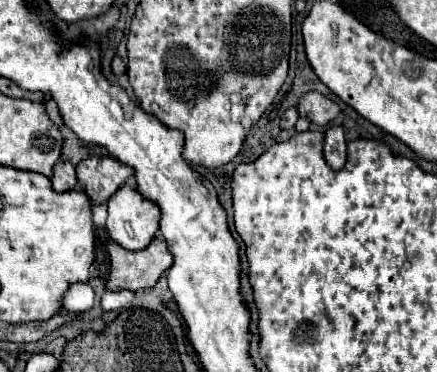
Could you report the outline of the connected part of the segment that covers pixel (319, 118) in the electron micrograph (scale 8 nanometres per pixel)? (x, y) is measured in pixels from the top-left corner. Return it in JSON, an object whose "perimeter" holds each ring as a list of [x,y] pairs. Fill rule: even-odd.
{"perimeter":[[[308,92],[308,94],[304,94],[300,98],[298,112],[300,112],[300,116],[308,118],[314,124],[326,126],[338,116],[340,108],[338,108],[336,102],[332,102],[330,98],[322,96],[320,92]]]}

